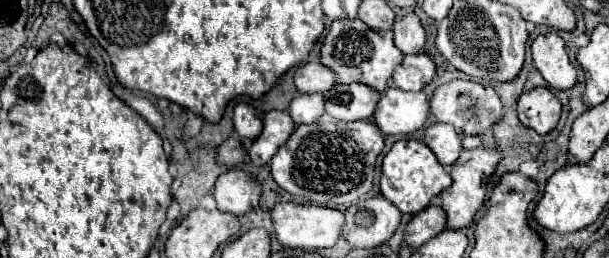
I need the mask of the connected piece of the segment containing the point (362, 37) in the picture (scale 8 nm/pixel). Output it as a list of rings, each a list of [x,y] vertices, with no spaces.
[[[359,18],[349,20],[335,20],[321,44],[319,60],[323,66],[327,66],[335,74],[335,84],[351,84],[361,82],[369,88],[375,88],[377,92],[383,92],[387,86],[387,80],[391,78],[397,64],[401,64],[403,54],[393,44],[391,32],[375,32]]]

